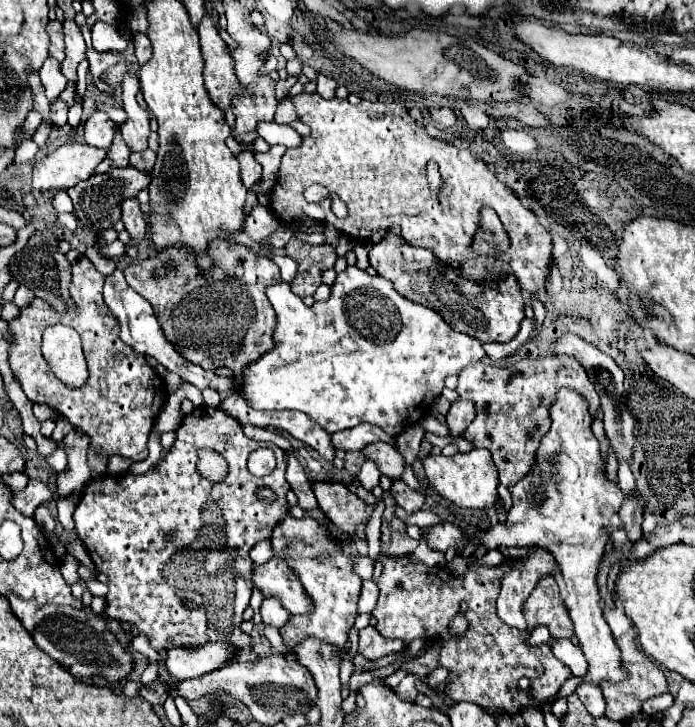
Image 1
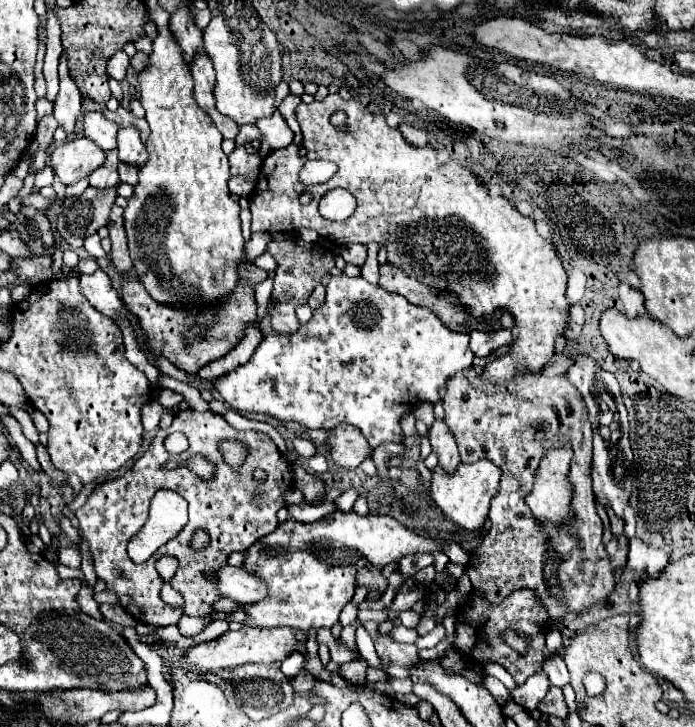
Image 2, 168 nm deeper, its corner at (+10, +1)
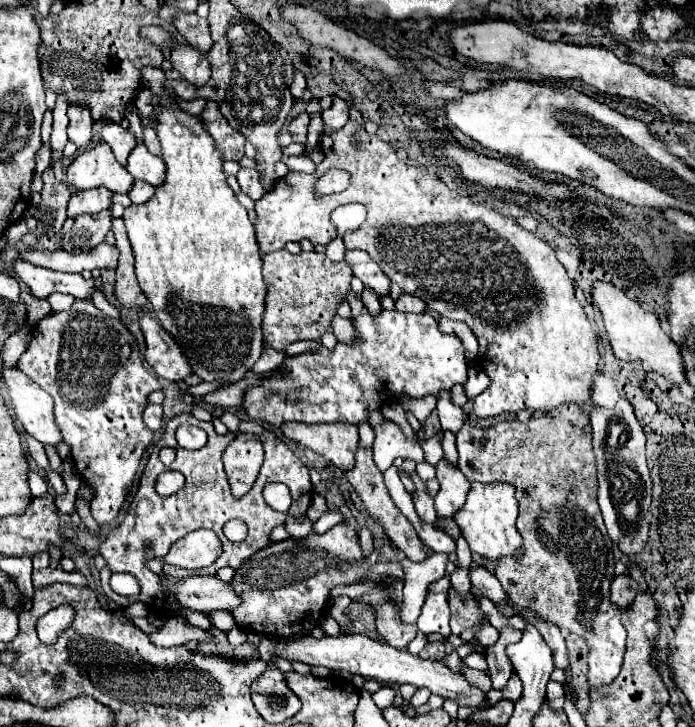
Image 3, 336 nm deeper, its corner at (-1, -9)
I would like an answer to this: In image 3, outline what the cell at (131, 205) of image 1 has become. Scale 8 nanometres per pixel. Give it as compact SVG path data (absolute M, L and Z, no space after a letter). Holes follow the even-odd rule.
M113 218L113 228L115 238L117 238L117 248L119 248L119 266L117 266L117 278L115 278L115 298L121 302L123 308L137 308L145 310L147 308L147 298L143 296L137 280L135 280L135 260L133 260L133 250L127 240L127 230L121 218Z

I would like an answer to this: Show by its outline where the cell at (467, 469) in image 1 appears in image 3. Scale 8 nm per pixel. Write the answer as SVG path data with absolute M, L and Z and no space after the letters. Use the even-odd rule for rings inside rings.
M471 482L471 490L467 494L467 502L459 516L455 516L457 526L465 534L471 552L497 562L505 556L521 556L523 554L523 540L515 526L517 522L517 508L519 502L515 498L515 486L511 484L479 484ZM521 552L521 554L519 554Z

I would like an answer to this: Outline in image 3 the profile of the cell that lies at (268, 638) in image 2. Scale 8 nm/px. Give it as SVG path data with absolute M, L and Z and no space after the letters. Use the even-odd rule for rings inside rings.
M363 634L353 636L325 636L321 640L313 636L305 636L301 640L293 640L289 644L277 644L273 650L273 658L285 658L289 662L305 662L309 666L325 666L329 670L349 670L359 676L369 676L377 682L389 682L389 684L413 684L415 688L429 688L433 694L441 698L453 698L459 706L469 708L481 708L485 694L479 688L469 686L465 682L463 674L451 672L443 662L423 660L419 656L413 656L405 650L397 650L389 644L381 644L377 640L371 640Z

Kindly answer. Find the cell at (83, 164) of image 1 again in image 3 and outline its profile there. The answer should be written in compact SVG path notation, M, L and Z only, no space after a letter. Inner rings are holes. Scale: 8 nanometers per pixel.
M99 142L89 152L79 154L67 168L67 182L77 190L105 186L111 192L127 194L133 186L133 176L115 160L111 148Z

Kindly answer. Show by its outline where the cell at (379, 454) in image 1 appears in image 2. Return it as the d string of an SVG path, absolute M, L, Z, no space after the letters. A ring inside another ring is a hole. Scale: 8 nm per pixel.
M338 426L336 430L332 430L328 446L332 452L332 460L348 470L358 468L366 458L372 456L372 448L354 426Z

